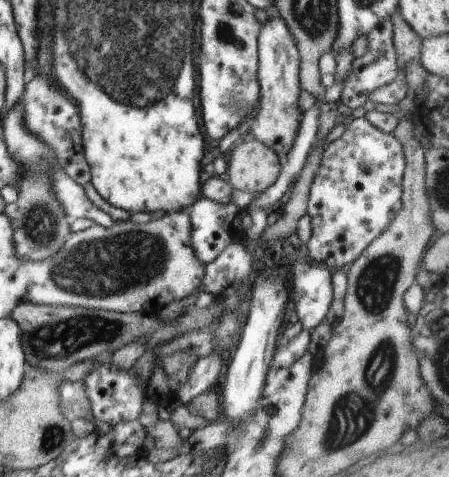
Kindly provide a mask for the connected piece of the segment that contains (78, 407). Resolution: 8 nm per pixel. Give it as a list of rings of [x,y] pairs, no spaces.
[[[65,377],[58,384],[58,392],[60,392],[60,410],[70,422],[77,418],[92,420],[90,410],[88,410],[90,400],[84,388],[84,380],[70,381],[68,377]]]

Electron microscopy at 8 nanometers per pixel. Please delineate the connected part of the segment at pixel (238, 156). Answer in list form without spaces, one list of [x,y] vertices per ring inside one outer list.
[[[246,136],[235,143],[229,152],[227,181],[236,190],[262,193],[276,182],[281,161],[272,148]]]

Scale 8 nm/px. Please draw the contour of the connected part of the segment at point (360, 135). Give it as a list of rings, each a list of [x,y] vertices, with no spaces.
[[[365,116],[352,119],[344,134],[325,149],[320,166],[310,184],[306,214],[311,219],[311,236],[306,246],[309,256],[326,264],[333,272],[345,270],[380,236],[402,210],[402,185],[406,161],[402,143],[393,135],[372,126]]]

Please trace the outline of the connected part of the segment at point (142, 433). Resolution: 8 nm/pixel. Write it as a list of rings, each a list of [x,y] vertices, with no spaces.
[[[122,420],[112,426],[110,433],[112,441],[112,454],[118,458],[130,458],[138,454],[138,451],[144,453],[144,441],[147,436],[147,430],[137,420]]]

